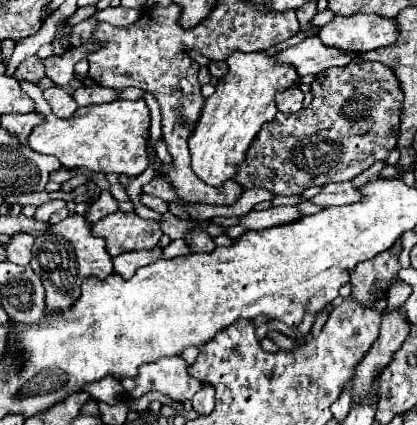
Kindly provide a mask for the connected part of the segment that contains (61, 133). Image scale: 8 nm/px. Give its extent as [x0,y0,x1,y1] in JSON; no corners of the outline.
[20,81,150,177]

